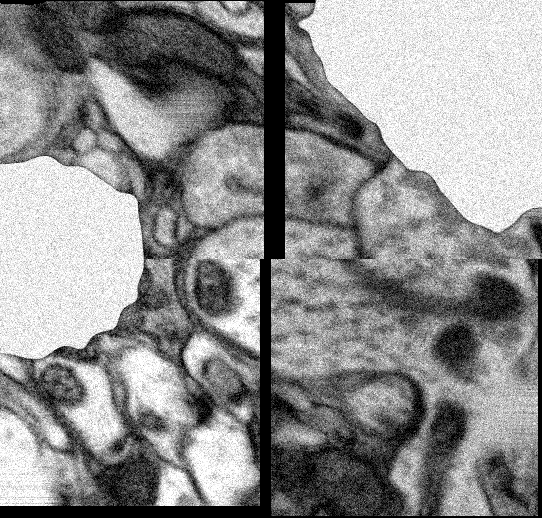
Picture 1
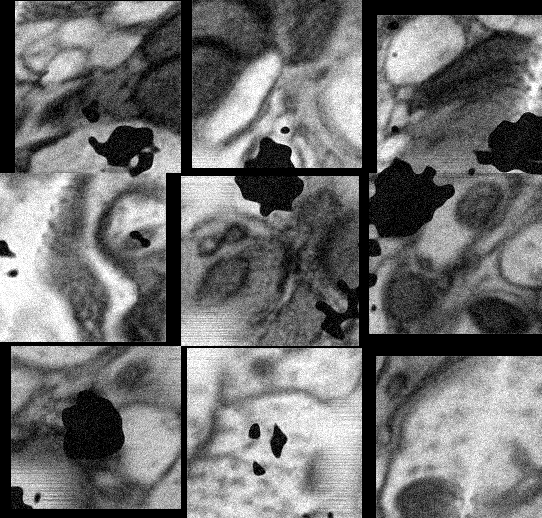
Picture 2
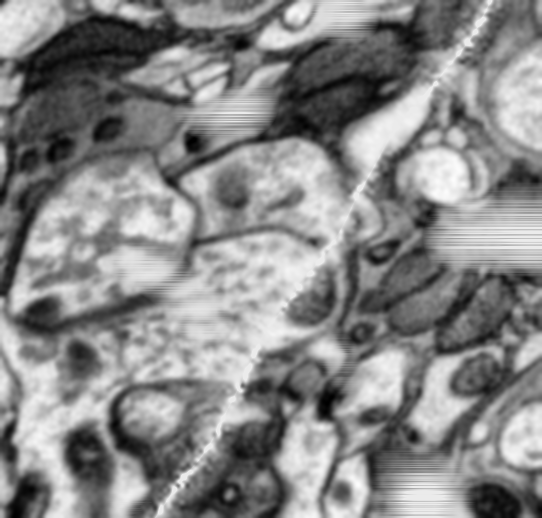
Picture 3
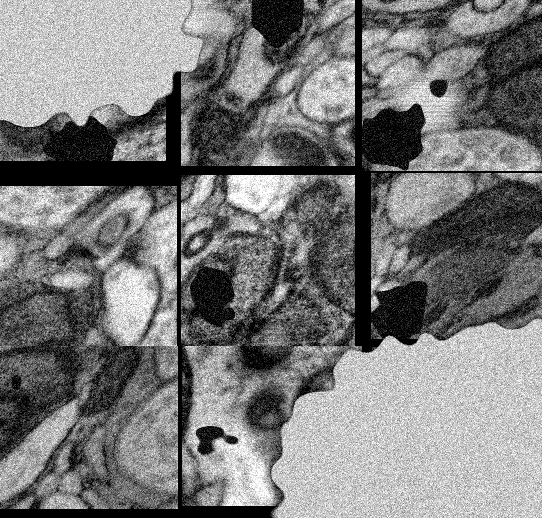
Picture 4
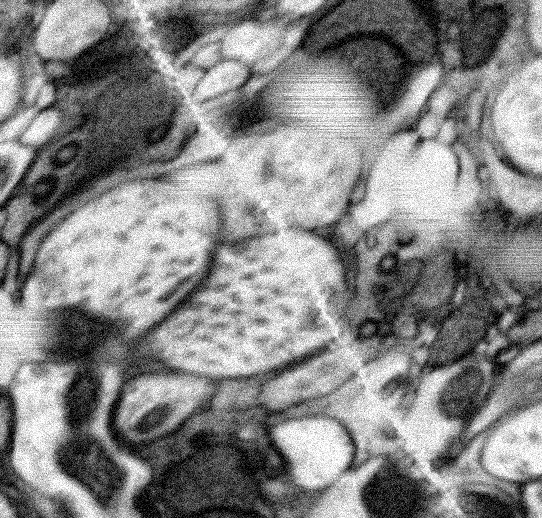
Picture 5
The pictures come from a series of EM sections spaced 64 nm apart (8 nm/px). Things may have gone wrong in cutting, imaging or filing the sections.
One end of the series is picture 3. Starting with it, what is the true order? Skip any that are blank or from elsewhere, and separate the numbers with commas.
3, 1, 4, 2, 5

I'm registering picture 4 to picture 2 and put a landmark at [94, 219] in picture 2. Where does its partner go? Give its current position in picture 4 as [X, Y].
[290, 393]

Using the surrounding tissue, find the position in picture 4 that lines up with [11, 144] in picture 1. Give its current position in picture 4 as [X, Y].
[150, 479]

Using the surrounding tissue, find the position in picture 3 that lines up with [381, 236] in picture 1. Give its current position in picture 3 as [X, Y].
[169, 253]

